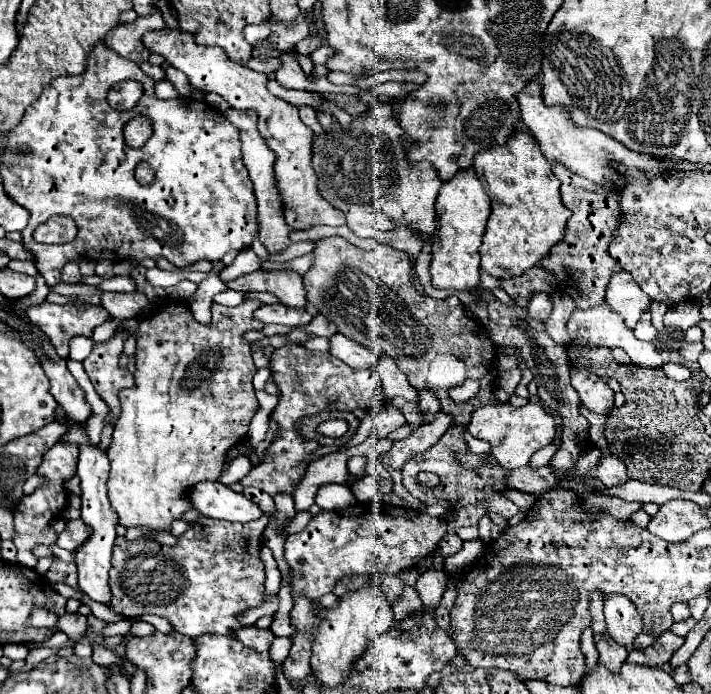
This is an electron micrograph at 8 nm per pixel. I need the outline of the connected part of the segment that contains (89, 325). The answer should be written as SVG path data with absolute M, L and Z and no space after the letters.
M49 301L41 303L41 307L29 309L29 319L37 325L55 347L57 355L67 359L69 355L69 339L75 335L93 335L93 329L101 325L109 313L101 305L77 309L73 305L53 305Z

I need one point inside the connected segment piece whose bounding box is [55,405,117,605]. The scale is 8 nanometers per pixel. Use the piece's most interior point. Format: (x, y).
(93, 558)

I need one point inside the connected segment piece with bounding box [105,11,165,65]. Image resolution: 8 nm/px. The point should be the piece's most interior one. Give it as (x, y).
(126, 39)

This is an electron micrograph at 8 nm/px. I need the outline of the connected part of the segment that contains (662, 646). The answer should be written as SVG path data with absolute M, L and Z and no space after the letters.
M665 631L665 635L661 635L661 639L657 639L657 643L653 643L651 647L633 649L627 657L627 663L637 663L645 667L661 667L669 663L669 659L681 645L683 645L683 637L671 631Z

